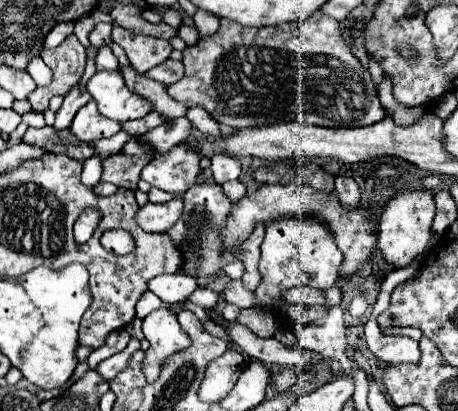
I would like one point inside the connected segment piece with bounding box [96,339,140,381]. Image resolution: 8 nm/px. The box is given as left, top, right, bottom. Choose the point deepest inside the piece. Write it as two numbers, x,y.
109,368

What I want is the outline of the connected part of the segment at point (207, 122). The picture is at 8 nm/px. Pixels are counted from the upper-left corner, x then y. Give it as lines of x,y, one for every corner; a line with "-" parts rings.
192,107
186,113
186,119
190,119
192,127
196,127
200,133
214,137
214,139
222,139
222,131
218,127
218,123
214,119
210,119
210,115
206,115
206,111
202,107

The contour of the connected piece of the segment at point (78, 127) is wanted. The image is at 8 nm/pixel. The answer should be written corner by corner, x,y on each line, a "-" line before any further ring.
92,99
90,103
86,103
86,105
76,113
70,129
72,129
72,133
74,133
78,139
84,139
84,141
88,141
88,143
94,143
94,141
98,141
98,139
116,135
116,133
122,129
122,125
120,125
118,121
106,119
106,117
98,111
98,107
96,107
96,103
94,103
94,99

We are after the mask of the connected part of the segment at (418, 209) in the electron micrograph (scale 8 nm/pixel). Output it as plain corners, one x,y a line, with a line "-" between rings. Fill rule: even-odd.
410,189
410,191
394,193
394,197
382,209
380,225
378,225
378,249
382,253
382,259
390,267
394,269
408,267
418,255
430,251
430,247
434,245
432,243
434,213
436,213
436,203
430,191

